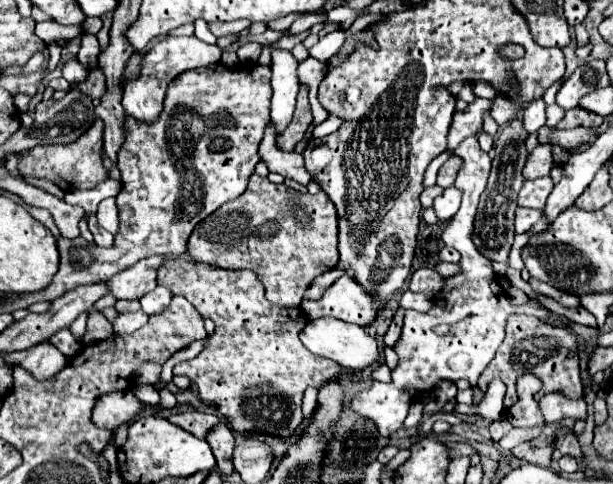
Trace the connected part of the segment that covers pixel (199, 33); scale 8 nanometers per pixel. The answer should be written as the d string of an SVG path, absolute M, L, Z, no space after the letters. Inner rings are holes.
M203 19L195 20L195 36L207 44L216 44L217 38L209 30L208 24Z

